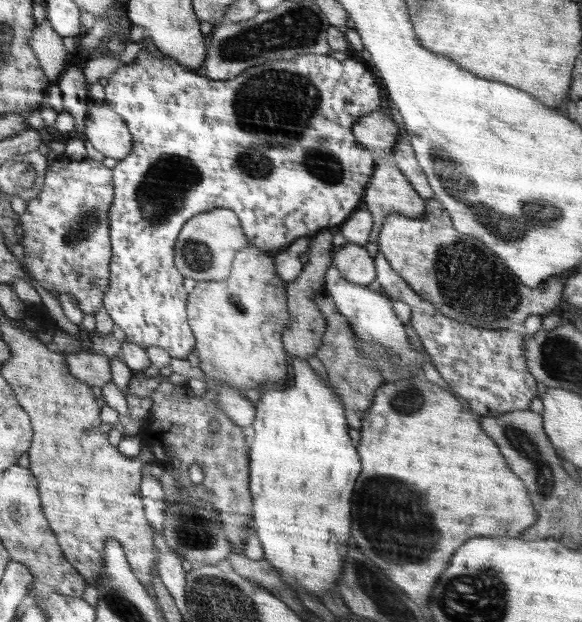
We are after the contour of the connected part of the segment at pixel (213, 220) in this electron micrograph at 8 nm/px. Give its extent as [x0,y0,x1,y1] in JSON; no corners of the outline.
[174,208,249,281]

